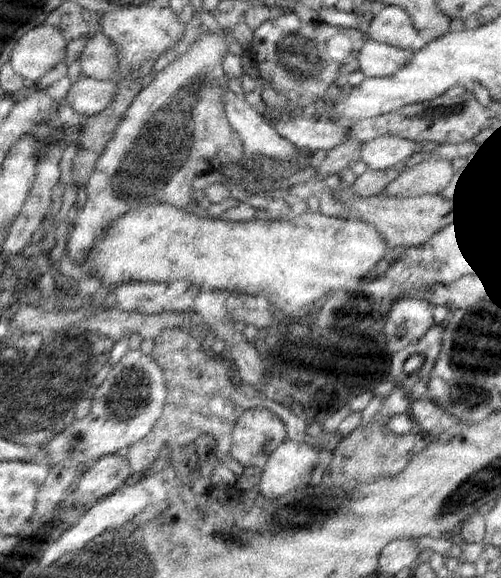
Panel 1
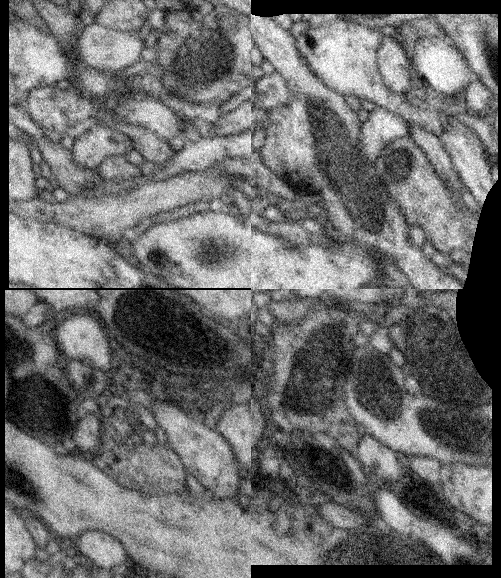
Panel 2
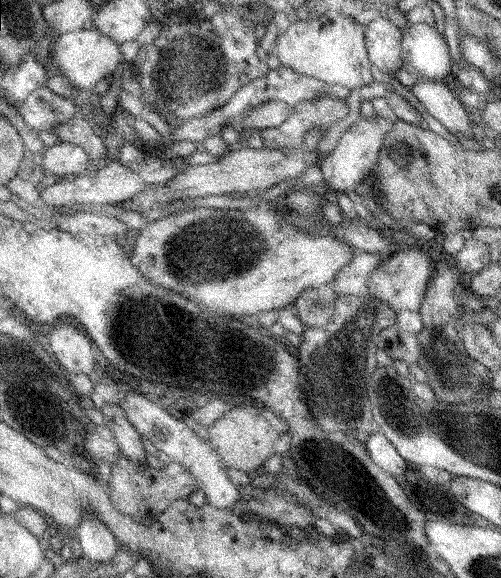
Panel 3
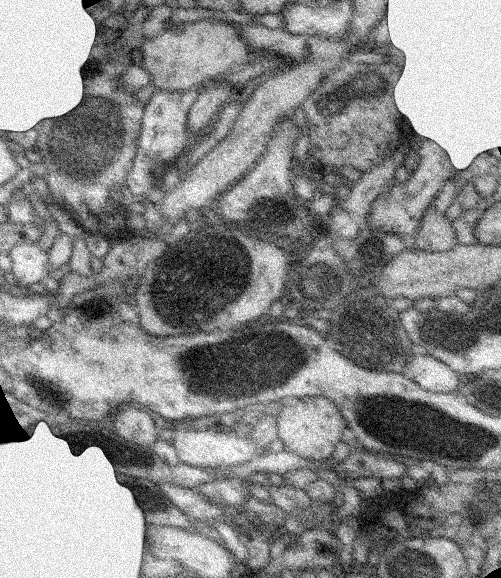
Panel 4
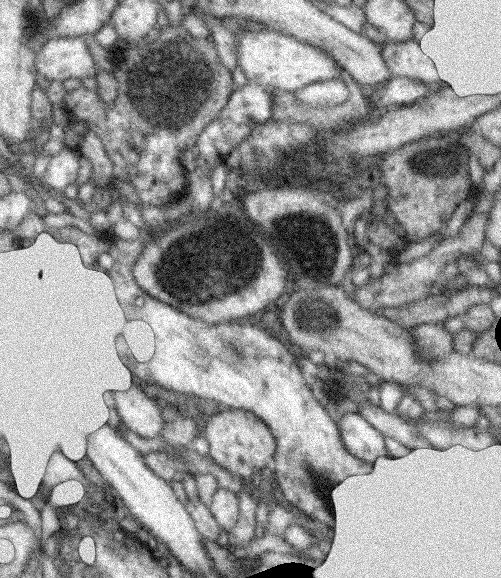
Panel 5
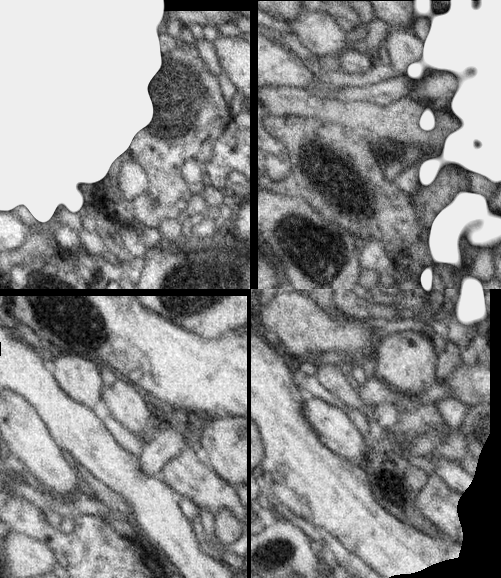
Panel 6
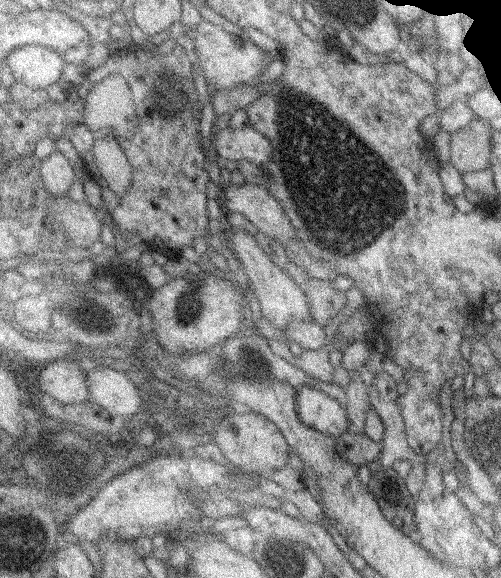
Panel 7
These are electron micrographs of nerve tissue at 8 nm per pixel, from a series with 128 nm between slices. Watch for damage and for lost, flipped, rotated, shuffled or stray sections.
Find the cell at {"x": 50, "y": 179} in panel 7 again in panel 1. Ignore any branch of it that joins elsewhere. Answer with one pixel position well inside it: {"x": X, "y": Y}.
{"x": 383, "y": 153}

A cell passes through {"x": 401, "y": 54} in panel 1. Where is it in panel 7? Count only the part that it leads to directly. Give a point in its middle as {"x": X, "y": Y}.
{"x": 37, "y": 67}

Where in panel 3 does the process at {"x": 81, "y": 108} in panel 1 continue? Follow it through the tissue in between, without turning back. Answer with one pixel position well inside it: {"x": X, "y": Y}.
{"x": 357, "y": 151}

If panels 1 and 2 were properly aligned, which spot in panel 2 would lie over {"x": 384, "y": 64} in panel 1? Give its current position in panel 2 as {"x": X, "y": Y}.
{"x": 125, "y": 49}

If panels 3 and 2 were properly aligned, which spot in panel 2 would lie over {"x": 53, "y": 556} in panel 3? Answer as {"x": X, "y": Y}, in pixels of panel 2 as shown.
{"x": 52, "y": 556}

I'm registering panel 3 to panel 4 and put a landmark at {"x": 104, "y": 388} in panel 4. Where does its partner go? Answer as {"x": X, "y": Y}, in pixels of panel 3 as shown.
{"x": 65, "y": 307}

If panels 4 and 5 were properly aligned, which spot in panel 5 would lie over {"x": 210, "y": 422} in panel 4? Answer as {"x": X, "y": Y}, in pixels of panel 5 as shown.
{"x": 153, "y": 388}

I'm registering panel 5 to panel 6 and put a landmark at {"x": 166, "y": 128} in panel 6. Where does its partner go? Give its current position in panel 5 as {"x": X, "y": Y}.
{"x": 167, "y": 118}

